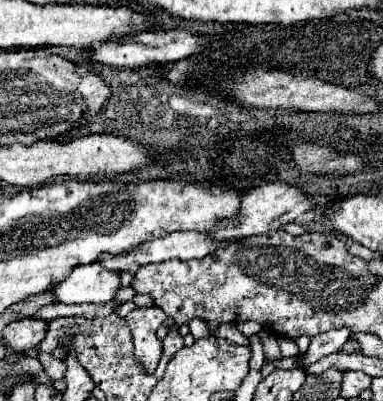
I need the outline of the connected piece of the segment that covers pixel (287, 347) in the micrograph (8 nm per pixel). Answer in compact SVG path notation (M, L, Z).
M279 335L277 341L279 341L279 347L281 347L283 357L293 357L295 359L299 355L299 347L297 347L297 343L293 339Z

